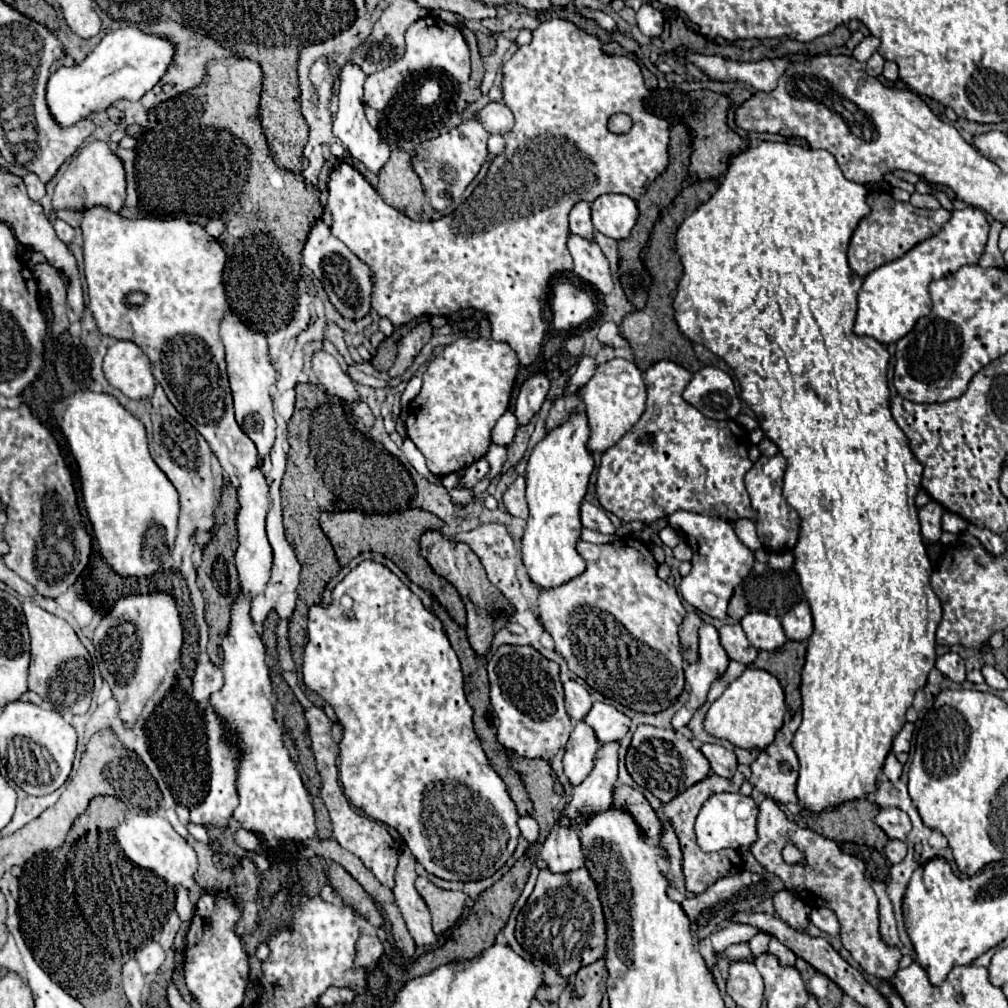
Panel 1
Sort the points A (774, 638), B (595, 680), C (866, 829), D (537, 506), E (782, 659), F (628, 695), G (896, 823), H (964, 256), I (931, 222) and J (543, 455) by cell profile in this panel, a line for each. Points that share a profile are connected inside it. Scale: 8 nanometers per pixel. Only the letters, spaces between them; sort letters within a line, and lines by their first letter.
A
B F
C
D J
E
G
H
I

